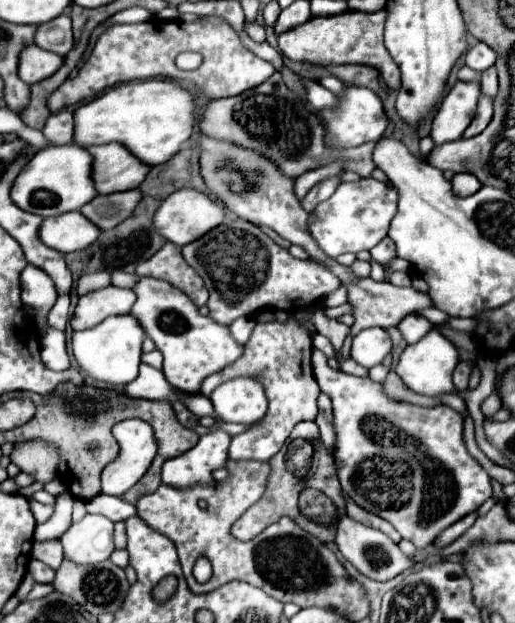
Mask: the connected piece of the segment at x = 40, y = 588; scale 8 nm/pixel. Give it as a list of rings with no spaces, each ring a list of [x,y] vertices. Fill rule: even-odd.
[[[35,583],[33,585],[33,589],[29,591],[29,595],[27,595],[27,599],[39,599],[39,597],[45,597],[47,593],[51,593],[55,587],[53,587],[53,583]]]

